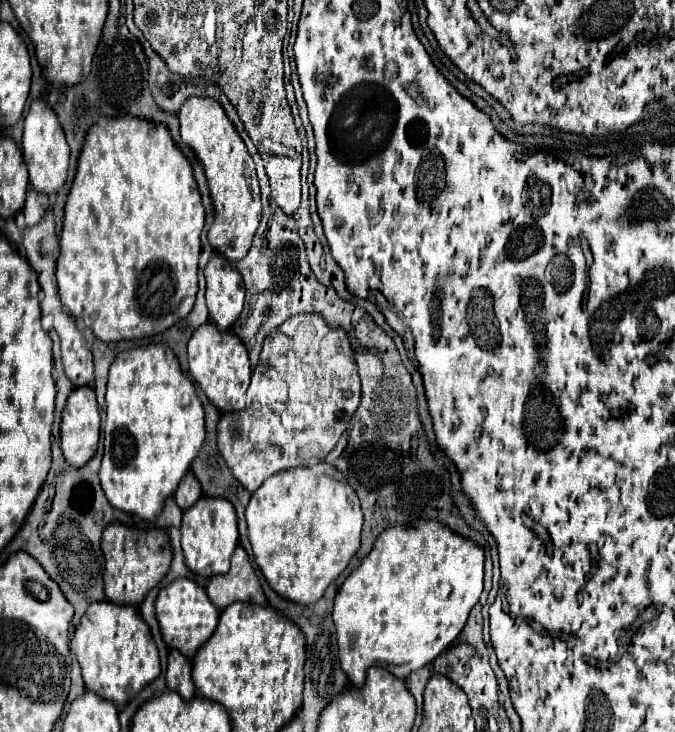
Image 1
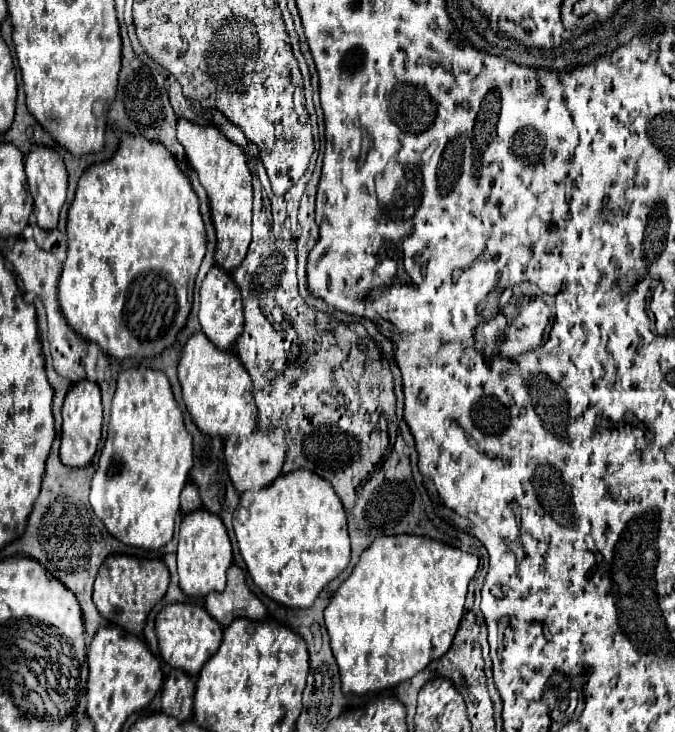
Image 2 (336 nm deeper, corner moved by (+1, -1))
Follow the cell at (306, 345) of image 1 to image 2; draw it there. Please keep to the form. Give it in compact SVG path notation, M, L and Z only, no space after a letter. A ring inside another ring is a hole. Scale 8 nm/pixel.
M266 428L266 432L254 432L248 438L228 438L224 442L224 452L226 452L226 466L230 480L236 488L236 492L248 492L248 490L260 490L268 486L274 478L278 478L282 464L284 464L284 454L286 454L286 440L284 432L278 428Z

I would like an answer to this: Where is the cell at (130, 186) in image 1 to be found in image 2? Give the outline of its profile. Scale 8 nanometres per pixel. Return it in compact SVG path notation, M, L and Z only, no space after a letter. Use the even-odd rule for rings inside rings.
M126 136L126 140L120 142L120 148L116 150L112 160L96 164L82 174L74 202L68 212L66 234L68 234L68 258L64 262L62 274L60 274L58 302L60 302L62 314L66 316L66 322L74 328L74 332L78 332L88 342L96 342L106 354L110 354L118 360L158 356L164 348L172 346L178 332L184 328L190 308L192 308L194 280L196 280L200 262L206 252L206 228L204 228L204 222L202 222L202 216L198 210L198 196L190 188L190 182L186 180L186 176L176 166L176 160L170 154L170 150L162 148L162 144L154 144L152 140L146 140L144 136Z

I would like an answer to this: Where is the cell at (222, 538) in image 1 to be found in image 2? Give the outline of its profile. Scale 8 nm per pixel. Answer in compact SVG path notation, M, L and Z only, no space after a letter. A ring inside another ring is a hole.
M196 510L184 516L178 534L178 576L180 588L186 596L206 596L210 592L222 592L226 586L226 570L232 564L232 546L228 532L218 516Z

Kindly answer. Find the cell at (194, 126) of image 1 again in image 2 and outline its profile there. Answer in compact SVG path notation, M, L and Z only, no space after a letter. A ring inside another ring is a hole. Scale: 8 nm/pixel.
M184 118L178 120L178 142L184 146L188 162L208 192L212 222L218 236L214 260L220 268L232 272L242 264L252 238L252 174L246 156L242 148L228 140L218 128L200 126Z

